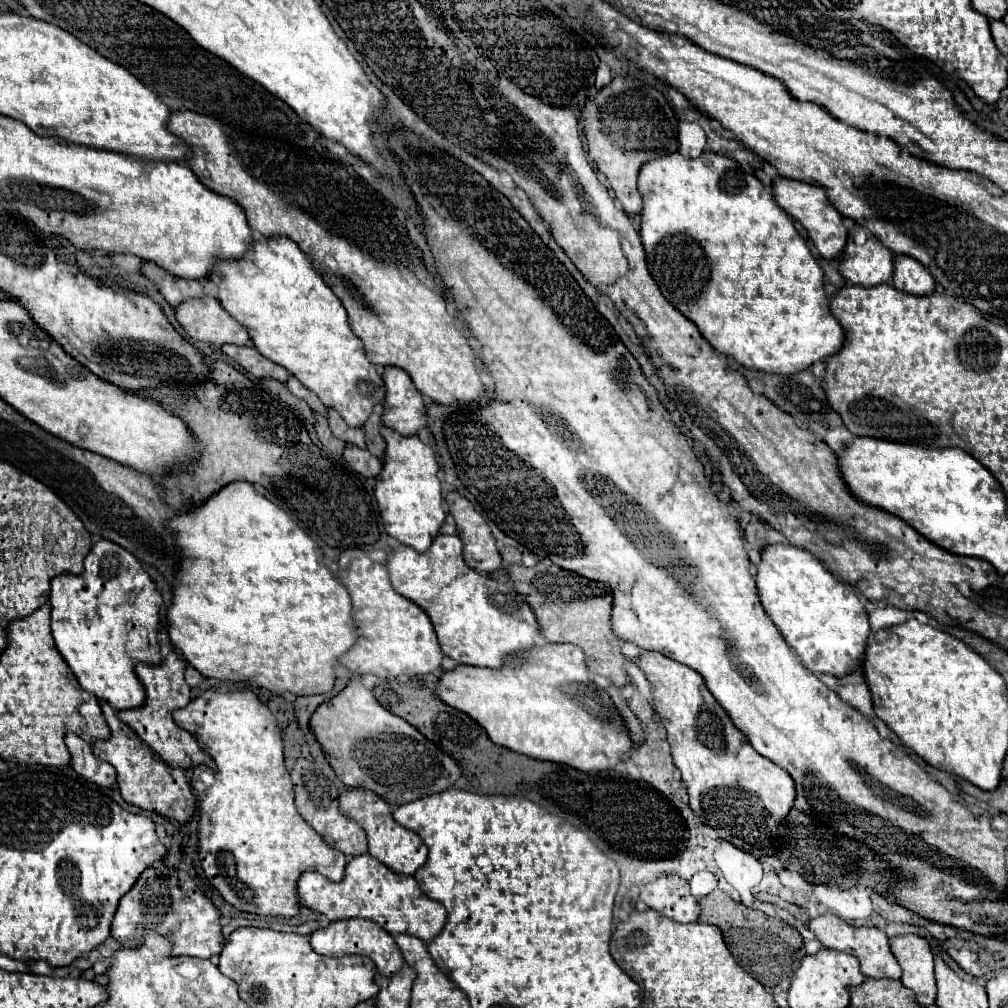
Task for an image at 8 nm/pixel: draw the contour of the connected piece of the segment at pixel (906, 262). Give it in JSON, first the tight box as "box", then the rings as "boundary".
{"box":[893,255,935,295],"boundary":[[[897,255],[895,259],[893,285],[899,291],[913,295],[927,295],[935,291],[935,279],[931,277],[931,273],[923,265],[919,265],[919,261],[907,255]]]}

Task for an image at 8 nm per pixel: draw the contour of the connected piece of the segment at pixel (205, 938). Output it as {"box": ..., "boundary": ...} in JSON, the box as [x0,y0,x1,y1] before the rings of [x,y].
{"box":[111,861,225,959],"boundary":[[[159,861],[145,869],[137,883],[133,885],[133,889],[119,901],[111,925],[111,935],[123,947],[137,947],[139,931],[153,929],[173,941],[173,955],[211,959],[213,955],[219,955],[225,945],[219,919],[221,919],[219,909],[199,891],[199,887],[185,871],[165,867]]]}

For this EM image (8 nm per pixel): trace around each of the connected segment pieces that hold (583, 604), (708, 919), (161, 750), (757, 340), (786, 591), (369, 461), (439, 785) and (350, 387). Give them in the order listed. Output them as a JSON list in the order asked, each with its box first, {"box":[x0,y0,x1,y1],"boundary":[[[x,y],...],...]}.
[{"box":[509,563,637,687],"boundary":[[[537,563],[535,567],[515,565],[509,569],[515,583],[515,591],[525,597],[537,615],[543,635],[551,643],[571,643],[583,649],[587,667],[593,673],[609,677],[613,685],[625,687],[629,675],[625,667],[637,659],[629,659],[621,653],[621,639],[611,629],[611,587],[603,581],[591,581],[577,573],[565,571],[557,565]]]},{"box":[699,889,805,983],"boundary":[[[715,889],[713,893],[705,895],[699,901],[701,915],[699,921],[717,925],[725,937],[725,943],[729,951],[733,953],[735,961],[749,973],[753,975],[759,983],[779,983],[783,979],[789,979],[801,959],[805,957],[805,947],[803,947],[803,937],[797,929],[787,925],[781,919],[771,919],[761,911],[749,909],[741,903],[735,903],[725,891]]]},{"box":[119,655,213,769],"boundary":[[[167,655],[159,665],[149,665],[149,663],[137,663],[135,665],[135,673],[139,677],[139,681],[145,687],[145,703],[141,707],[135,709],[127,709],[127,711],[119,711],[119,719],[123,723],[127,723],[163,761],[167,761],[169,765],[187,769],[187,767],[195,767],[199,763],[205,763],[209,767],[213,767],[211,757],[199,747],[199,743],[195,741],[195,735],[187,733],[185,729],[181,729],[171,713],[177,707],[183,707],[191,701],[191,689],[183,677],[185,673],[185,661],[175,659],[175,655]]]},{"box":[639,151,843,375],"boundary":[[[705,151],[697,159],[687,159],[681,153],[673,153],[673,155],[665,155],[665,157],[647,161],[643,165],[643,169],[639,173],[639,193],[643,197],[641,231],[639,233],[641,233],[643,247],[645,247],[649,273],[653,275],[663,297],[677,311],[681,311],[687,319],[691,319],[699,327],[701,335],[713,345],[715,351],[733,357],[739,365],[743,365],[747,369],[755,369],[755,371],[763,371],[763,373],[781,373],[781,375],[799,373],[803,369],[809,369],[815,361],[825,361],[827,357],[839,353],[839,349],[843,347],[843,327],[839,325],[839,321],[835,321],[835,317],[831,317],[829,299],[827,299],[825,287],[823,287],[823,269],[819,267],[817,259],[813,257],[807,241],[793,227],[791,217],[777,205],[773,193],[769,193],[753,173],[745,173],[737,165],[737,161],[733,161],[725,155],[719,155],[719,153]]]},{"box":[757,545,871,677],"boundary":[[[769,545],[757,565],[759,599],[785,641],[813,673],[845,677],[859,667],[871,625],[851,583],[837,579],[815,555],[801,547]]]},{"box":[343,445,383,477],"boundary":[[[347,445],[345,453],[343,453],[343,459],[363,477],[377,477],[381,473],[381,469],[383,469],[381,459],[373,457],[369,451],[359,449],[355,445]]]},{"box":[311,677,463,807],"boundary":[[[359,677],[351,679],[347,683],[347,687],[339,695],[331,697],[329,701],[325,701],[325,703],[321,703],[317,707],[317,711],[311,717],[311,729],[313,729],[315,737],[317,737],[317,741],[321,743],[323,751],[325,751],[325,755],[327,755],[331,767],[333,767],[333,771],[337,773],[337,777],[347,787],[371,789],[373,793],[383,797],[391,807],[421,799],[425,795],[433,795],[433,793],[445,791],[459,777],[463,777],[461,765],[451,755],[439,751],[431,741],[427,741],[427,737],[423,737],[423,733],[419,729],[415,729],[413,725],[409,725],[401,717],[389,713],[375,699],[373,691],[363,687]]]},{"box":[209,237,385,427],"boundary":[[[287,237],[257,239],[241,261],[223,261],[209,279],[219,287],[219,303],[251,333],[253,345],[263,357],[285,367],[307,389],[311,389],[327,407],[333,407],[351,427],[363,427],[377,403],[385,399],[385,383],[377,367],[367,361],[363,341],[349,327],[347,311],[323,281],[315,263]]]}]

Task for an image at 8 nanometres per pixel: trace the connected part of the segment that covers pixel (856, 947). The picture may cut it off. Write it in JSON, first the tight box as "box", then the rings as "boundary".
{"box":[809,913,901,979],"boundary":[[[825,913],[825,915],[819,915],[819,917],[811,919],[809,929],[823,943],[823,947],[855,955],[861,963],[861,971],[863,971],[865,977],[873,977],[873,979],[899,979],[901,977],[901,967],[899,967],[897,959],[893,957],[893,953],[889,949],[889,941],[887,941],[885,931],[875,929],[875,927],[847,925],[843,919],[839,919],[833,913]]]}

